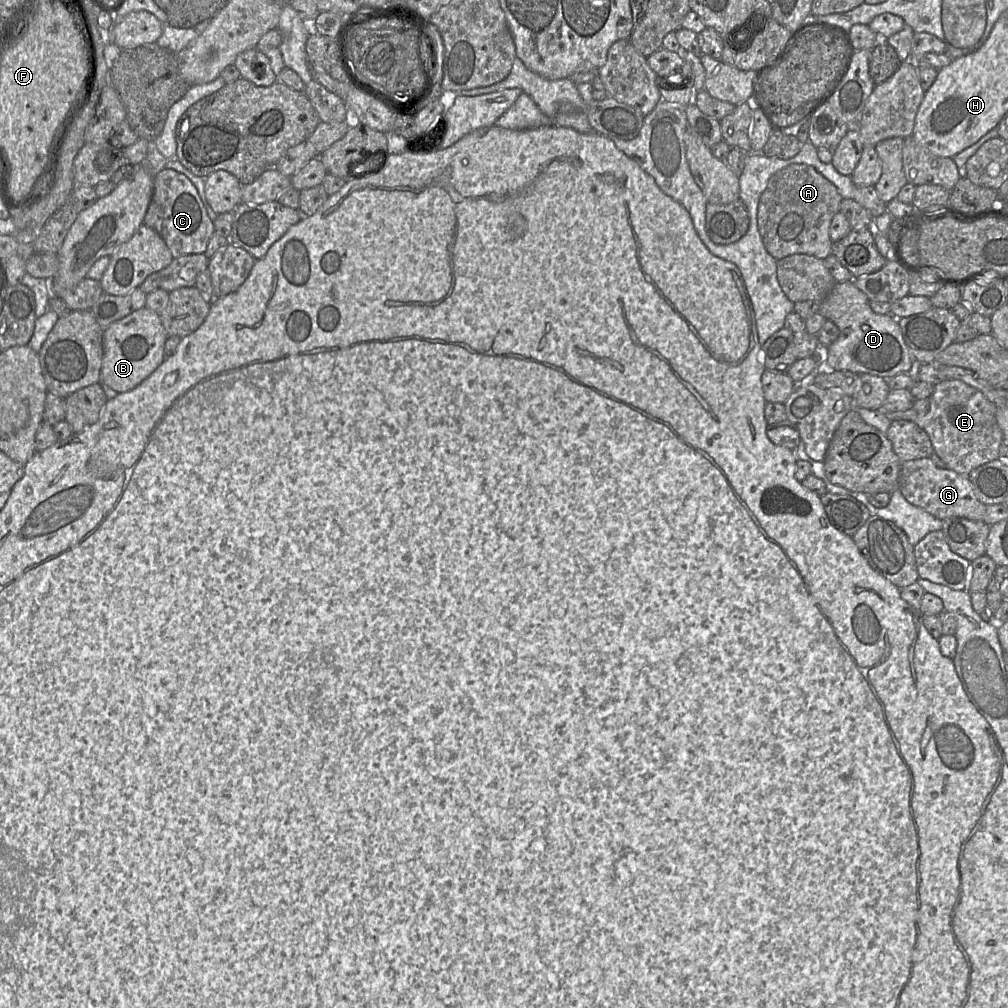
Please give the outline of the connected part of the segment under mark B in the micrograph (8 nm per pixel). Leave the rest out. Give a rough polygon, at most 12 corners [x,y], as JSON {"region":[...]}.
{"region":[[147,307],[103,330],[100,383],[134,389],[164,361],[167,333]]}

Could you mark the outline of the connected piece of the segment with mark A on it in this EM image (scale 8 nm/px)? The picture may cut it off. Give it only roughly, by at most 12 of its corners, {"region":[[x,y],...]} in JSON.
{"region":[[812,166],[773,174],[758,205],[766,250],[832,254],[843,198]]}

